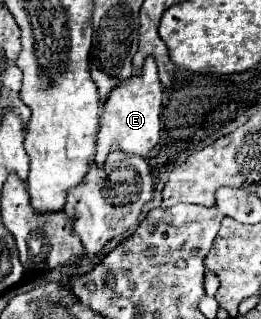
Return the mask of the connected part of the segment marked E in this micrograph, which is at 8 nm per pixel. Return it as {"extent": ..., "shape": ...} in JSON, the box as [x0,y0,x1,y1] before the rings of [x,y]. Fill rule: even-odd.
{"extent":[95,58,161,168],"shape":[[[147,58],[143,64],[141,74],[133,74],[131,80],[123,82],[105,102],[105,110],[101,114],[101,128],[97,136],[97,154],[95,154],[95,166],[103,168],[107,154],[117,146],[123,154],[135,154],[135,156],[147,156],[161,138],[161,82],[157,76],[155,60]]]}

